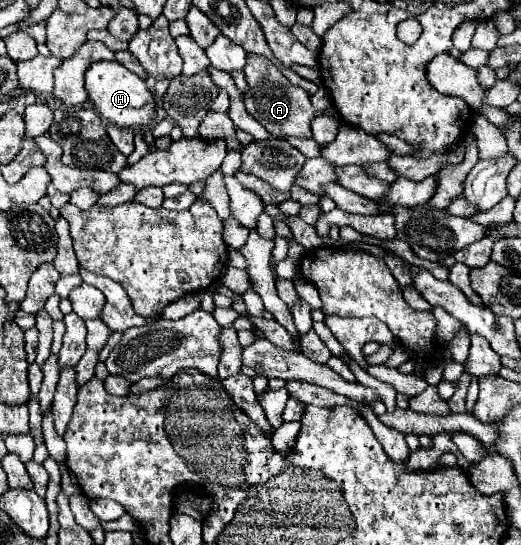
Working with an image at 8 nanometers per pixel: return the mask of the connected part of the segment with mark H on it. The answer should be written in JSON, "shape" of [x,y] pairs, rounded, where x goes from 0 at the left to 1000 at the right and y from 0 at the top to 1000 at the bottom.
{"shape":[[[184,114],[165,132],[165,169],[188,209],[223,231],[280,231],[296,209],[296,180],[276,147],[226,114]]]}

